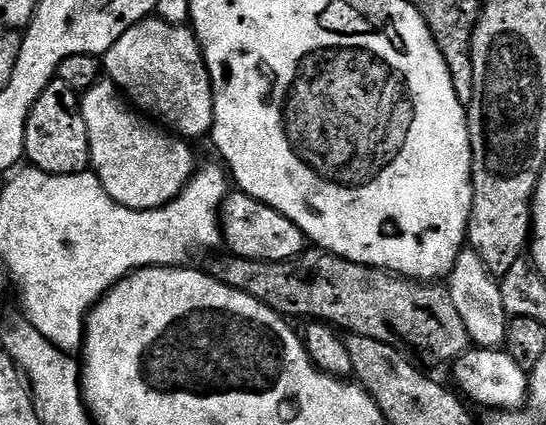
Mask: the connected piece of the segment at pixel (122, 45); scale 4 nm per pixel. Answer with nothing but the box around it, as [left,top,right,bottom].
[101,16,213,139]

